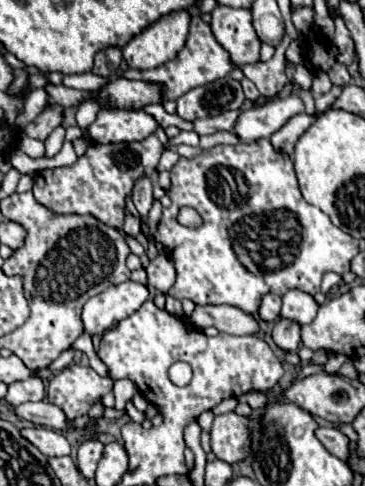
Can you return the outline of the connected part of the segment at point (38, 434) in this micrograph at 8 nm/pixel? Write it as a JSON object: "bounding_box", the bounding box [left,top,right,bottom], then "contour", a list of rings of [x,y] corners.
{"bounding_box":[21,428,69,456],"contour":[[[21,428],[21,436],[45,456],[67,456],[69,442],[61,432],[51,428]]]}

